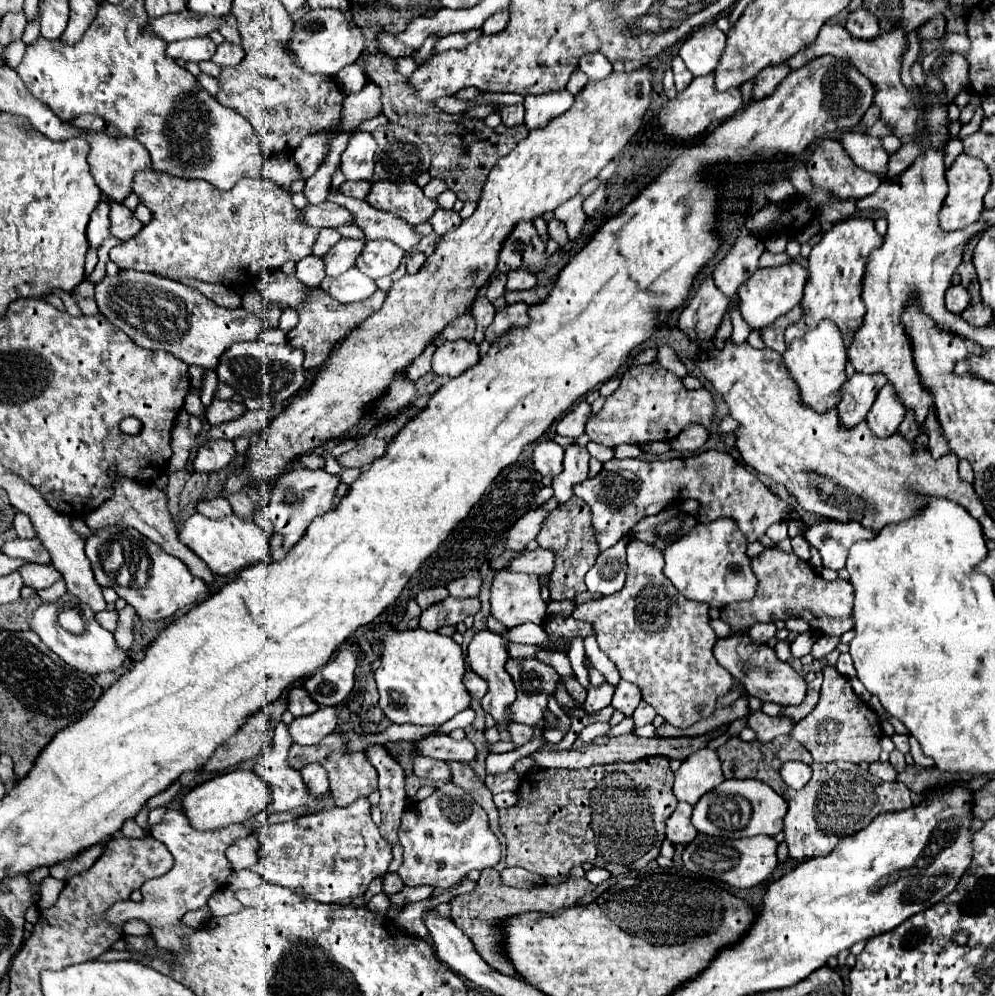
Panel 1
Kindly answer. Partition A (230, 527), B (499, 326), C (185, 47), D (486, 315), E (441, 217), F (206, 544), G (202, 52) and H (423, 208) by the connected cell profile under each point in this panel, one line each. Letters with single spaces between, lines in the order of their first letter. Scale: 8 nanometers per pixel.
A F
B
C G
D
E
H

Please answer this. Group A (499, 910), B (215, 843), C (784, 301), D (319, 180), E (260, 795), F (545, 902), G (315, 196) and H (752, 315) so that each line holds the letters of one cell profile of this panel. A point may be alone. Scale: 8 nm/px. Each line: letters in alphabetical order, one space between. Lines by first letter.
A F
B
C H
D G
E

